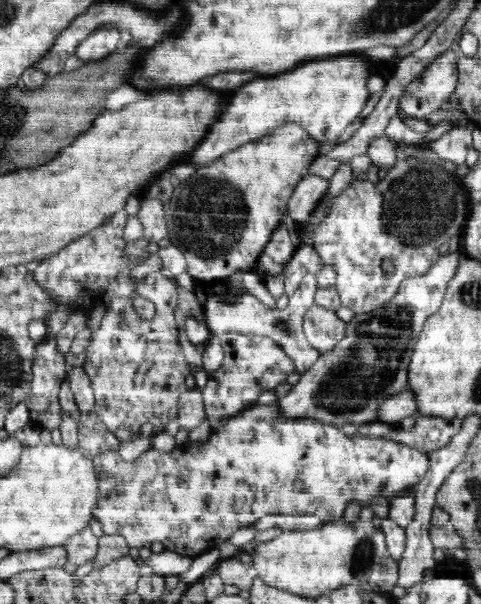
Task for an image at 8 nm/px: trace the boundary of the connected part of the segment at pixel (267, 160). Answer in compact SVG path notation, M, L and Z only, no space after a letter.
M288 122L272 128L266 136L220 156L210 166L198 168L188 182L176 184L167 216L168 232L171 244L182 250L186 257L188 273L200 283L208 284L250 270L264 250L272 231L286 214L287 202L295 186L307 175L310 164L321 155L320 146L320 140L302 122Z

